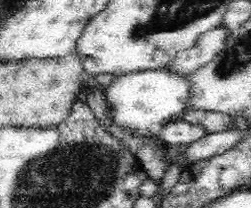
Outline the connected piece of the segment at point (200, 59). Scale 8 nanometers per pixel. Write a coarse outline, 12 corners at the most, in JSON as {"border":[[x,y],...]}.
{"border":[[223,24],[200,34],[167,70],[189,77],[224,46]]}

